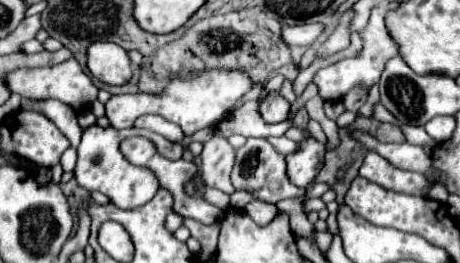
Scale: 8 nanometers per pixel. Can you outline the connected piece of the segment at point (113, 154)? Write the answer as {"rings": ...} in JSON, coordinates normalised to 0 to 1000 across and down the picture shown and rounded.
{"rings":[[[198,475],[180,498],[180,521],[176,521],[176,551],[167,567],[172,582],[172,612],[167,612],[167,635],[163,635],[163,673],[167,673],[167,696],[189,719],[189,726],[220,726],[224,741],[233,741],[241,757],[241,772],[250,772],[259,795],[289,795],[289,787],[311,787],[311,772],[328,764],[337,749],[337,734],[346,726],[346,688],[337,681],[337,658],[328,643],[315,643],[315,635],[293,635],[289,620],[280,620],[267,582],[259,574],[259,544],[276,521],[320,521],[324,536],[333,536],[333,551],[341,559],[346,586],[372,605],[385,608],[396,597],[400,563],[389,544],[363,536],[359,521],[333,506],[333,498],[320,498],[320,490],[224,490],[215,475]]]}

